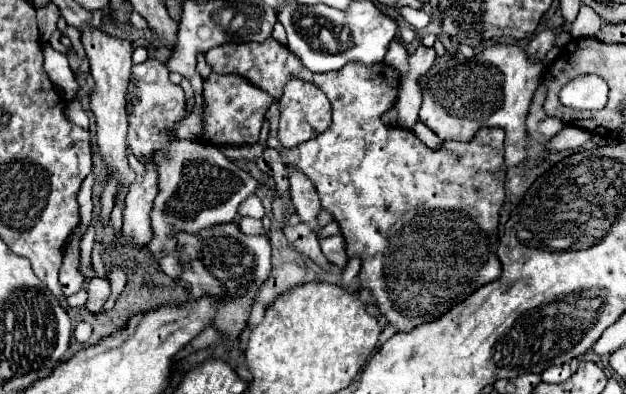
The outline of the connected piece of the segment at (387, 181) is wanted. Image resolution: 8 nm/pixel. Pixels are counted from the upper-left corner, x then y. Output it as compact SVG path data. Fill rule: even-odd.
M268 38L266 42L234 44L226 42L206 52L206 62L214 72L236 72L250 80L254 86L274 96L274 104L268 112L270 134L268 146L278 150L284 164L298 164L310 180L314 180L322 208L334 216L346 242L348 258L360 258L358 288L370 290L380 314L398 330L410 332L416 326L442 318L450 308L466 300L472 292L490 284L502 276L502 264L496 256L498 248L498 218L504 204L504 132L500 128L482 128L468 142L448 140L438 150L428 148L416 138L412 130L400 126L384 126L380 116L394 104L398 94L400 76L386 64L346 64L338 72L314 74L280 42ZM300 78L318 86L332 104L332 124L326 132L312 140L306 140L294 148L284 148L278 140L280 106L278 98L284 92L286 82Z

